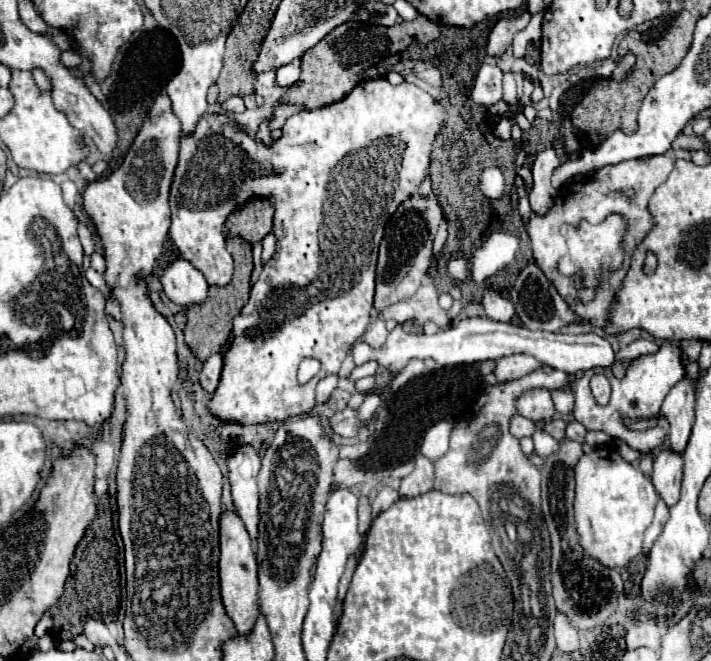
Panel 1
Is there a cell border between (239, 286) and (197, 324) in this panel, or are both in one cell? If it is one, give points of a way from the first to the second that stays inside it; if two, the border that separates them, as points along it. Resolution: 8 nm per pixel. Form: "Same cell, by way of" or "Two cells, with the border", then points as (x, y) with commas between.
Same cell, by way of (214, 301)

